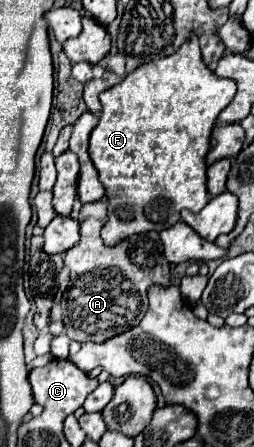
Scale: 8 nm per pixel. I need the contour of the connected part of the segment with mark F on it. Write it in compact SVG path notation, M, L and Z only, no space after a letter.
M192 36L186 44L182 44L176 54L160 58L160 60L152 60L144 66L138 66L134 72L126 74L120 84L116 84L116 86L112 86L112 88L108 88L106 92L100 94L102 112L100 112L100 120L98 120L96 128L90 134L90 158L96 166L96 170L98 170L98 180L102 182L106 196L108 196L108 222L102 228L102 240L104 240L106 246L114 246L114 244L118 244L118 242L122 242L122 240L126 240L134 234L142 234L142 232L150 232L150 230L160 232L164 228L170 228L174 222L180 220L180 210L184 210L184 208L188 208L190 212L200 212L200 208L210 200L210 194L206 190L206 164L204 164L204 158L206 158L208 148L210 148L210 134L212 134L212 128L214 128L218 114L226 108L226 104L230 104L234 94L236 94L236 82L226 80L226 78L218 78L202 62L196 36Z

